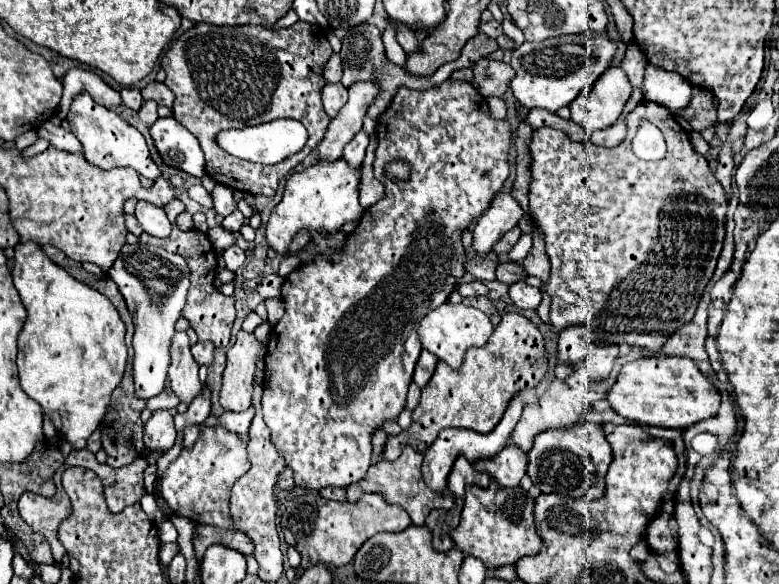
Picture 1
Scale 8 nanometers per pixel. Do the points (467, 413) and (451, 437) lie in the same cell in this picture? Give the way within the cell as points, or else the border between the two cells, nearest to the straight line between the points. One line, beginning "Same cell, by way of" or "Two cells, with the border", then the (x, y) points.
Two cells, with the border (423, 453), (434, 443), (438, 434), (446, 428), (467, 428), (480, 434), (491, 432), (502, 419), (510, 400), (518, 392), (521, 392)

